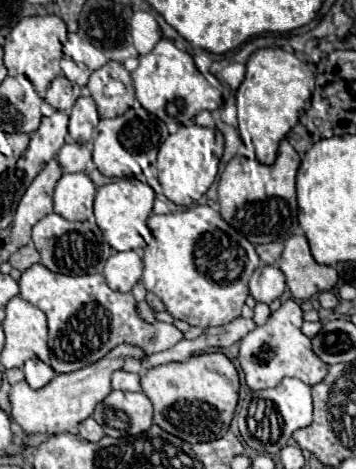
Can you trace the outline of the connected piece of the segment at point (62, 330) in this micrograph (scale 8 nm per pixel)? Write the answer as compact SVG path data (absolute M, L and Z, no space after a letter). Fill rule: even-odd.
M37 263L23 271L19 279L19 295L31 305L39 307L49 321L49 349L51 367L57 373L71 373L83 369L121 343L137 345L147 355L171 349L183 339L183 333L171 323L147 323L137 313L137 301L131 293L109 289L103 275L69 277L49 271Z

